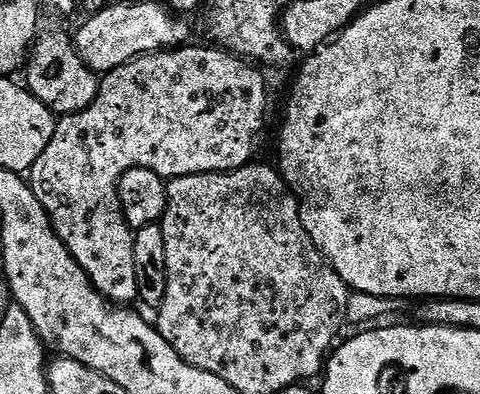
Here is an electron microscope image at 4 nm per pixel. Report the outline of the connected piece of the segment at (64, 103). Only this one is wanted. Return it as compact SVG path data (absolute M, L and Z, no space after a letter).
M42 32L34 41L29 56L23 66L24 84L29 92L39 99L39 103L51 110L54 115L66 117L83 111L95 99L99 84L98 74L88 69L83 59L77 55L74 38L65 33Z

